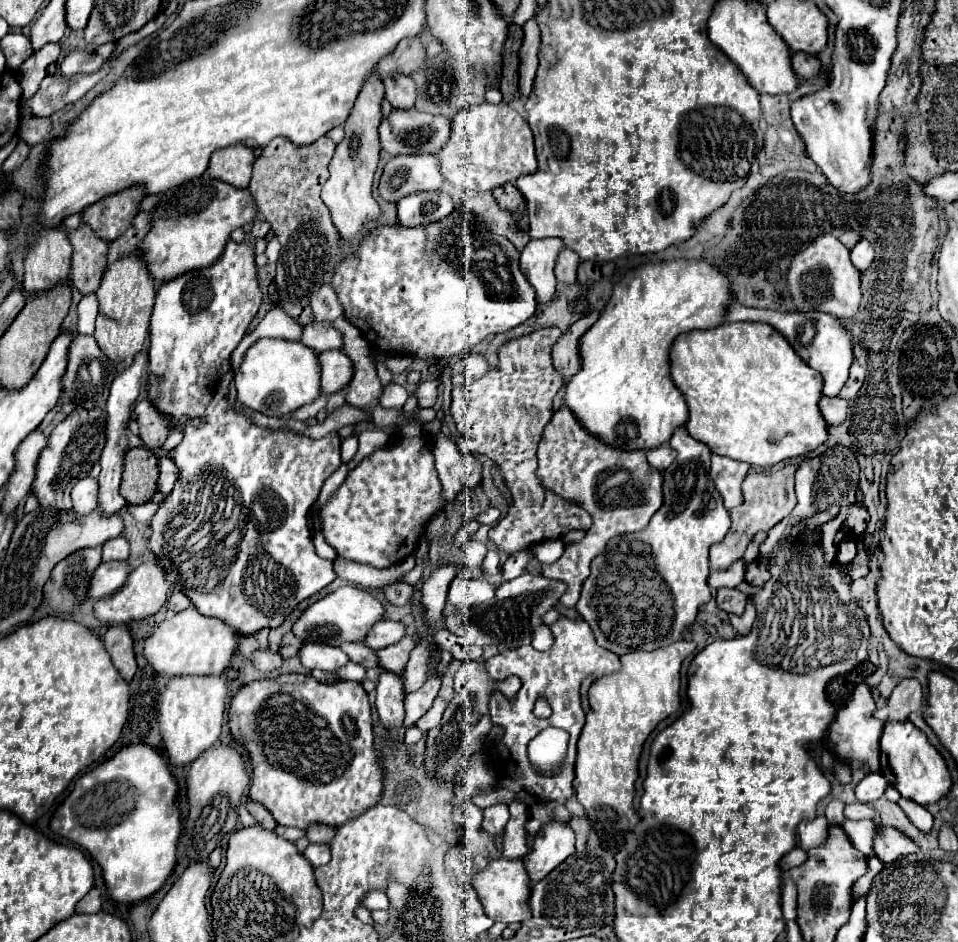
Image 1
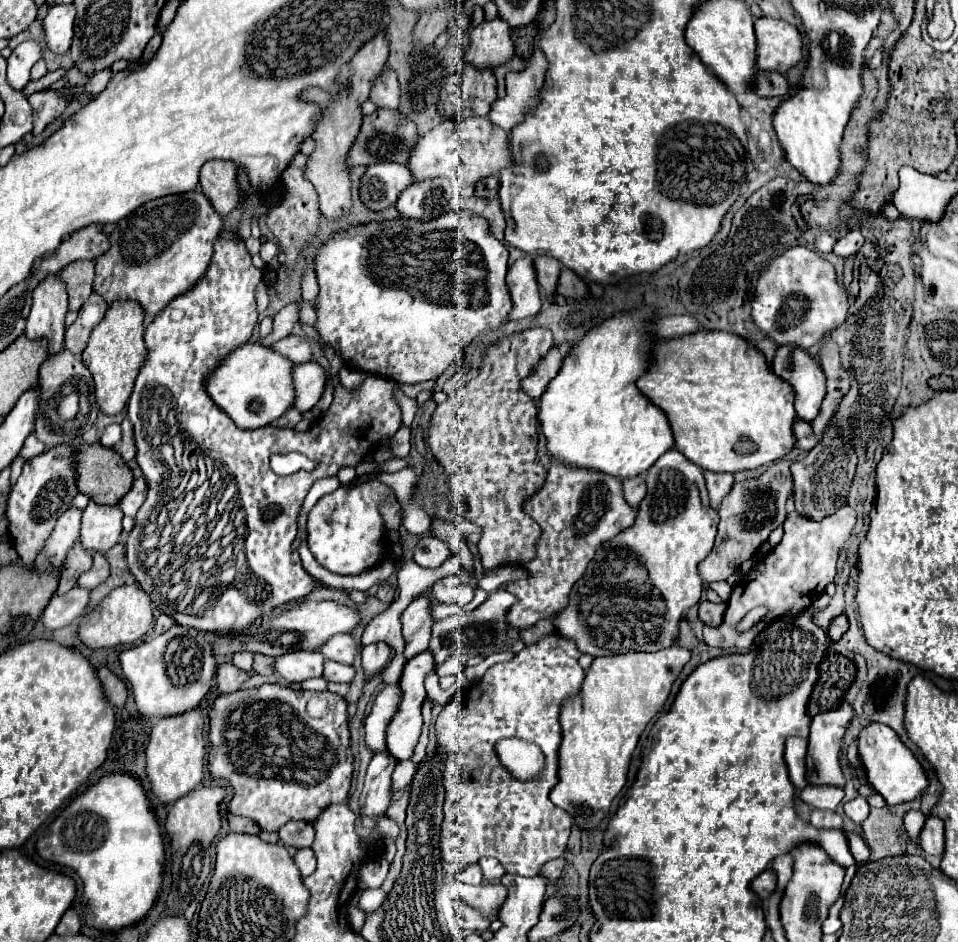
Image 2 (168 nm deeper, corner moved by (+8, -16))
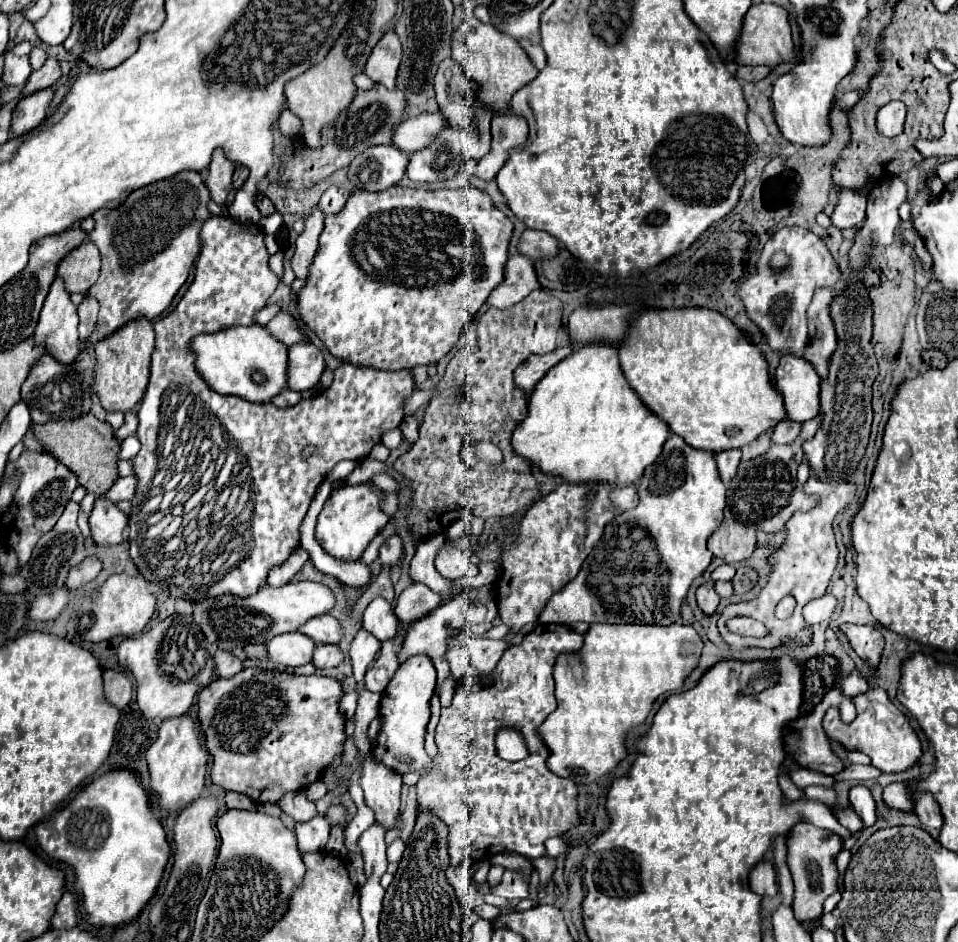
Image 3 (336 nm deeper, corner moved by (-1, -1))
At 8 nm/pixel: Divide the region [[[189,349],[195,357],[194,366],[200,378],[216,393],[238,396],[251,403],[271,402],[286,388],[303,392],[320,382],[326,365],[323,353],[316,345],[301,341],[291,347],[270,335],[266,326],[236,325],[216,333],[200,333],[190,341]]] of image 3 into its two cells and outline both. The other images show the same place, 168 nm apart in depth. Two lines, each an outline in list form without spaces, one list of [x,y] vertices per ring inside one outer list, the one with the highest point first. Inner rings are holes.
[[[236,325],[216,333],[200,333],[190,341],[194,366],[200,378],[216,393],[238,396],[251,403],[271,402],[287,388],[289,347],[270,335],[266,326]]]
[[[303,340],[289,347],[287,388],[303,392],[315,387],[326,367],[322,354],[309,340]]]

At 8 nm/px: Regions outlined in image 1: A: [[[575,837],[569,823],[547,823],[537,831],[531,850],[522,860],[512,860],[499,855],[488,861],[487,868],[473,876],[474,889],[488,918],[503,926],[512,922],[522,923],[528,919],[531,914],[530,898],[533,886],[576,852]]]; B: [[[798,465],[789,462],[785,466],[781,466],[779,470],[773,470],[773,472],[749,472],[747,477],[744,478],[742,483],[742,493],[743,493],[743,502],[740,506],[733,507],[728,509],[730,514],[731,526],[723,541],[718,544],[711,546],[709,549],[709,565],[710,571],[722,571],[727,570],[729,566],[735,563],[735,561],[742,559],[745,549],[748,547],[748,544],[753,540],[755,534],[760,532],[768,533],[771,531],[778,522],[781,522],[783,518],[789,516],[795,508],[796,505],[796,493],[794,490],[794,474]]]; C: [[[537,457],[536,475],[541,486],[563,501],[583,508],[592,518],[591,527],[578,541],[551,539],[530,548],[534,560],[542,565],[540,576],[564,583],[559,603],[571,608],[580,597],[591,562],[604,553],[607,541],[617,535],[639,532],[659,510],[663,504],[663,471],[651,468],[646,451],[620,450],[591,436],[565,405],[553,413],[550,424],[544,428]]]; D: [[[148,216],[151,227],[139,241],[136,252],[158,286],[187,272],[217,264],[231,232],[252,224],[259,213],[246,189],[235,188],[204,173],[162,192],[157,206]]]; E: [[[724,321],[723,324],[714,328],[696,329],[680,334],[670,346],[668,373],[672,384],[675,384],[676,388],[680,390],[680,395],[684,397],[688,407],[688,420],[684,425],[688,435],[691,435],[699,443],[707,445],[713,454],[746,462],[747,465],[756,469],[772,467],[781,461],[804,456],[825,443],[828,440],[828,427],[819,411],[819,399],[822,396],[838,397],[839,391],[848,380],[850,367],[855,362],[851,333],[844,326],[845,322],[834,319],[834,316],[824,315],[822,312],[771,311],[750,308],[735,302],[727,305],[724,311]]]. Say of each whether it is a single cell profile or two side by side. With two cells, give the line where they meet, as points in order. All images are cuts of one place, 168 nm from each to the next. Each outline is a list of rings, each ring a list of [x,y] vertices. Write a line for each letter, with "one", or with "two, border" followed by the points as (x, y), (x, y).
A: two, border (522, 860), (521, 862), (526, 870), (528, 884), (531, 889)
B: one
C: two, border (565, 542), (562, 553), (555, 561), (541, 564)
D: one
E: two, border (725, 322), (762, 319), (770, 324), (790, 348), (818, 373), (822, 395)

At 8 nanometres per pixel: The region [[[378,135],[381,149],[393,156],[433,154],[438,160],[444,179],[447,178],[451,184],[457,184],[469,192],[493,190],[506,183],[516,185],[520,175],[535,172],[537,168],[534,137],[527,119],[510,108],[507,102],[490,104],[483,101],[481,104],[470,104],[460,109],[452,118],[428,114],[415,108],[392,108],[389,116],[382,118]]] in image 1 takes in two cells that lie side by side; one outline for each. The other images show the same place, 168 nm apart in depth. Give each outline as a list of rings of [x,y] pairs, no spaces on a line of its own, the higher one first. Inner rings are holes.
[[[483,101],[481,104],[470,104],[460,109],[452,117],[451,134],[434,156],[444,179],[447,178],[451,184],[457,184],[469,192],[493,190],[506,183],[516,185],[520,175],[535,172],[537,168],[534,137],[527,119],[510,108],[507,102],[490,104]]]
[[[392,108],[389,116],[382,118],[378,126],[381,149],[393,156],[411,154],[433,154],[447,141],[451,134],[452,118],[446,116],[428,114],[419,109]]]

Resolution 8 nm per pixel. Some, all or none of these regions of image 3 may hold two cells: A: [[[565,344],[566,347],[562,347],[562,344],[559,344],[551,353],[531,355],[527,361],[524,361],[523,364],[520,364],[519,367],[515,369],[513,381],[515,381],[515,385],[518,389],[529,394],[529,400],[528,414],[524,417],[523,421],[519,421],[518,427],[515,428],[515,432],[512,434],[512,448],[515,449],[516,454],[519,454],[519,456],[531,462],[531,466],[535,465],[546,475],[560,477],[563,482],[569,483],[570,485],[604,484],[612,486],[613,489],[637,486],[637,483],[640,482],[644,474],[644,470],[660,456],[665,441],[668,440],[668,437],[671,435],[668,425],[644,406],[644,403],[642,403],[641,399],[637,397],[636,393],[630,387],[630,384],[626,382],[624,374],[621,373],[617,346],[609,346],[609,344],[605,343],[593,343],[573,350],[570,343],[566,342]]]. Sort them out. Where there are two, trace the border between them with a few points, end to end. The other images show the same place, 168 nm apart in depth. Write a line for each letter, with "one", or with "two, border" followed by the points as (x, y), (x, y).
A: two, border (573, 350), (568, 356), (560, 360), (528, 393)

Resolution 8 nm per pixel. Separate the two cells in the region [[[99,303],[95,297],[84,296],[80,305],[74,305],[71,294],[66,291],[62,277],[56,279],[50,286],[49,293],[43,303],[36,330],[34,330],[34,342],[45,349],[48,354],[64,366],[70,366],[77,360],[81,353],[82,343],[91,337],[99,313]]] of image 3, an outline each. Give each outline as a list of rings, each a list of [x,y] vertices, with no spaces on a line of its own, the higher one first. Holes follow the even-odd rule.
[[[56,276],[43,303],[36,330],[34,330],[34,342],[38,346],[42,346],[45,349],[45,354],[54,358],[57,363],[70,366],[72,362],[77,360],[82,348],[78,325],[77,305],[72,303],[71,294],[66,291],[62,277]]]
[[[84,296],[84,300],[77,305],[77,312],[79,316],[79,338],[81,342],[85,342],[91,337],[94,328],[96,327],[96,320],[99,313],[99,303],[95,297]]]

